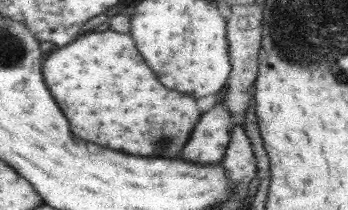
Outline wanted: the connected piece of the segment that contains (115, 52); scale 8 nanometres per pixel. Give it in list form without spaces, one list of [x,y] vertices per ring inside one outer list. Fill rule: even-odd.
[[[110,29],[87,33],[46,57],[46,85],[70,121],[72,133],[128,155],[182,157],[182,149],[201,116],[196,101],[168,91],[148,69],[130,35]],[[170,137],[174,137],[174,151],[172,141],[166,141]]]

